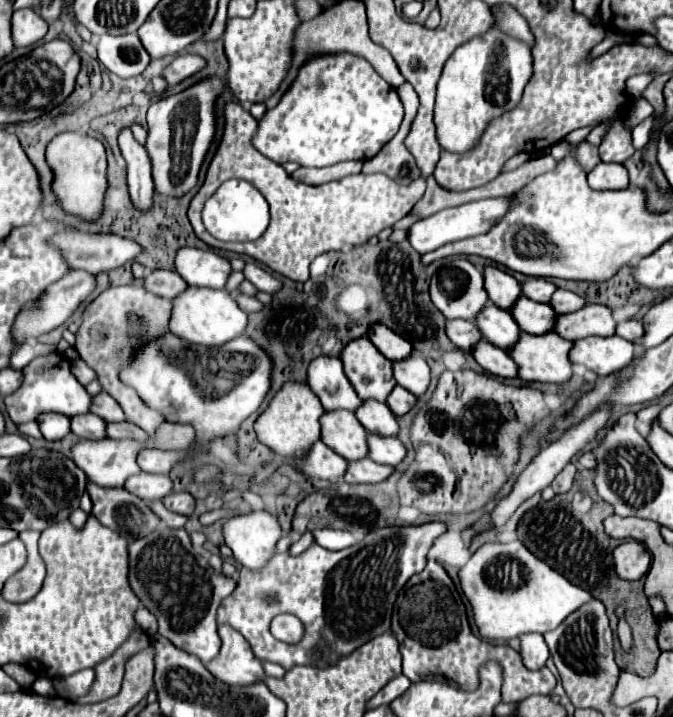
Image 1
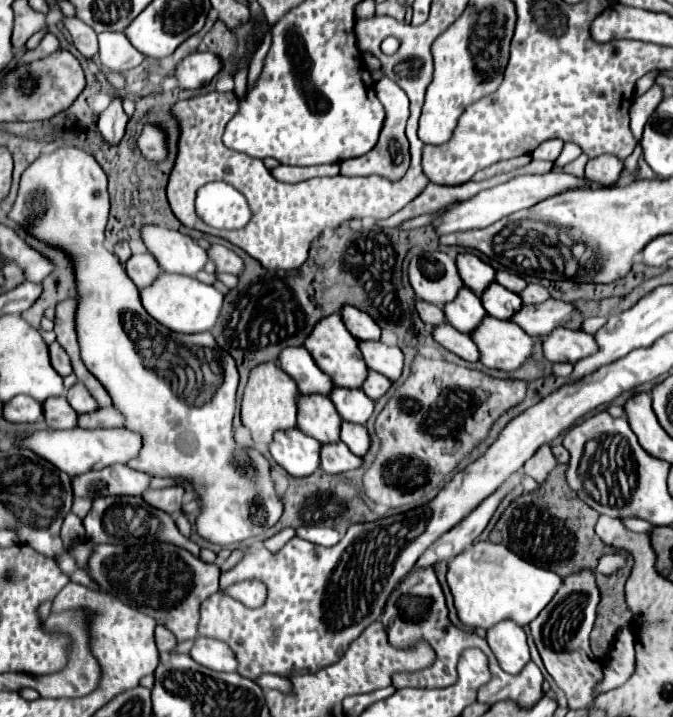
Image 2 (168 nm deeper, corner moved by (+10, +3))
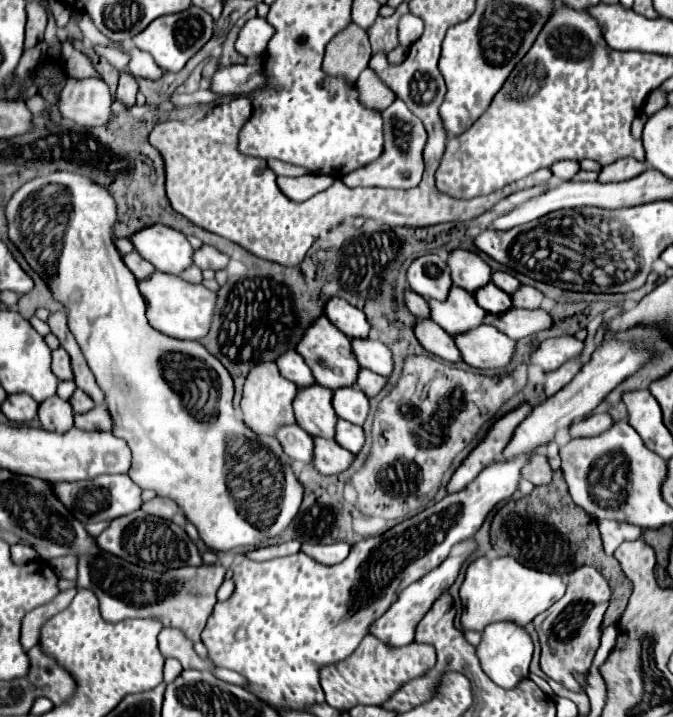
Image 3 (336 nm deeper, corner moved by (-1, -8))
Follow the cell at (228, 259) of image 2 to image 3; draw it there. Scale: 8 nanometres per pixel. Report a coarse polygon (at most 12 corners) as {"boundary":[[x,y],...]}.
{"boundary":[[204,245],[194,255],[194,265],[220,271],[228,265],[228,255]]}

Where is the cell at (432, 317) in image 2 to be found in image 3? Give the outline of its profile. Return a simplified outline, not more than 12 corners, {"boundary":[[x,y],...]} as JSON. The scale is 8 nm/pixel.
{"boundary":[[414,291],[406,293],[406,307],[418,319],[430,319],[428,301]]}

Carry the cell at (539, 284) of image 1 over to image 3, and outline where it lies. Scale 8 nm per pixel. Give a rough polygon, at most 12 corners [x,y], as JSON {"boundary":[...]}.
{"boundary":[[502,271],[492,275],[492,283],[512,295],[520,281]]}

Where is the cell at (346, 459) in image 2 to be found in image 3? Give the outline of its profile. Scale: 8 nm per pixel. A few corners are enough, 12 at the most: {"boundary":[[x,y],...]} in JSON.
{"boundary":[[314,439],[314,467],[322,475],[350,469],[354,455],[334,439]]}

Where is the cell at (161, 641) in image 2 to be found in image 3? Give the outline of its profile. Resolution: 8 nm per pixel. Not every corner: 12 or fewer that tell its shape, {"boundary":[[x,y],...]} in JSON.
{"boundary":[[178,629],[158,635],[162,655],[178,659],[184,669],[216,669],[202,659]]}

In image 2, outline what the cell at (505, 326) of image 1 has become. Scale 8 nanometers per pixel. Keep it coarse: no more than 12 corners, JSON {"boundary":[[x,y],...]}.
{"boundary":[[461,288],[443,306],[445,320],[471,332],[487,314],[479,296]]}

